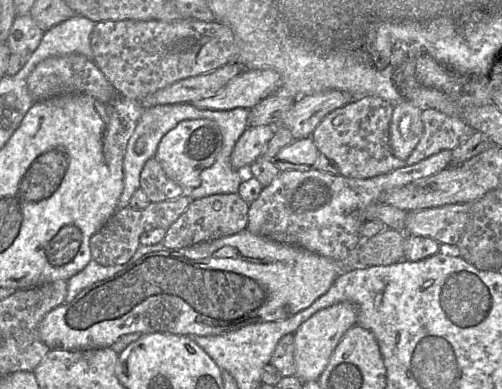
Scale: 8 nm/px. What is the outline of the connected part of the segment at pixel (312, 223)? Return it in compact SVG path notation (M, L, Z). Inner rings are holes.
M444 150L417 164L402 166L370 178L349 178L311 170L280 171L260 195L249 204L246 230L279 243L300 246L311 252L341 260L362 240L363 221L359 212L379 202L385 191L408 185L441 172L452 165L452 151Z

